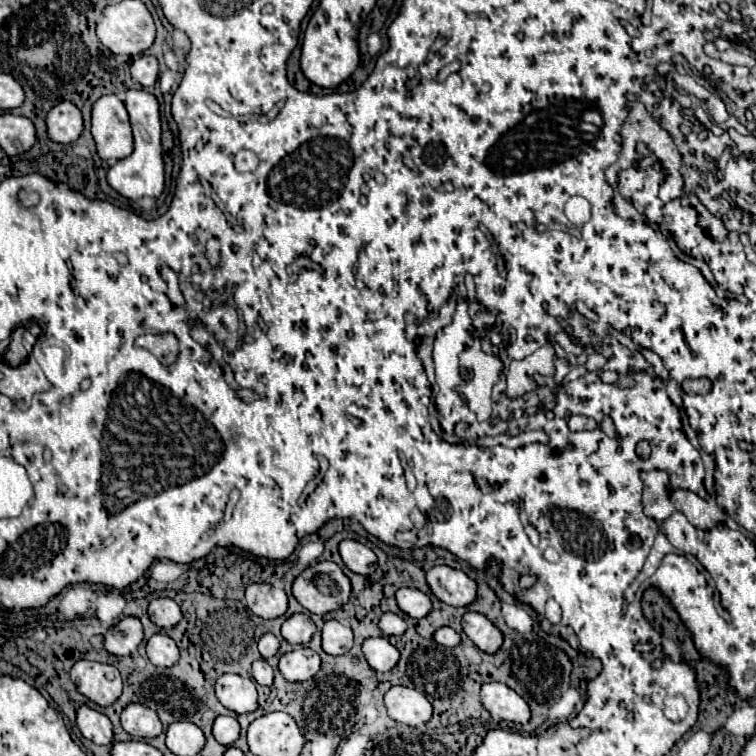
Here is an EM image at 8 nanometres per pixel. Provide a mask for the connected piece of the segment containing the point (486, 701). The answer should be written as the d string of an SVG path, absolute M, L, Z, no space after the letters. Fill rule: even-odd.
M487 683L481 689L481 701L483 707L493 715L503 721L513 721L513 723L529 723L531 719L531 709L527 701L517 695L511 687L505 683Z

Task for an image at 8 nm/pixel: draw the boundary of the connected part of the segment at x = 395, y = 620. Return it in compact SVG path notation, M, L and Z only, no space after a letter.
M385 613L385 615L381 617L381 621L379 621L379 627L381 627L381 631L383 631L387 637L391 637L391 635L403 635L409 625L405 623L403 617L399 617L399 615L395 615L395 613Z

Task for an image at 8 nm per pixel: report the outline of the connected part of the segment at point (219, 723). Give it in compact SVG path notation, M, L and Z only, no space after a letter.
M217 717L213 723L213 737L225 747L231 747L239 739L239 733L241 727L233 717Z

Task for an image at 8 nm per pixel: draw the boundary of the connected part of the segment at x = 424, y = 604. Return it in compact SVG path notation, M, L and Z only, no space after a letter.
M399 589L397 591L397 605L413 619L423 619L433 611L433 603L429 595L419 589Z

